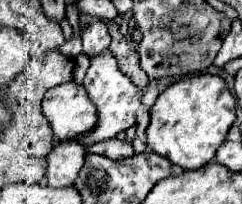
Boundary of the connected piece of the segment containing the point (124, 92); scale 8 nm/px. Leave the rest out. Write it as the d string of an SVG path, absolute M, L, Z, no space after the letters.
M104 50L104 54L90 60L90 68L88 68L86 78L84 78L84 88L86 88L88 96L92 98L92 102L96 104L96 108L100 110L96 130L92 130L92 134L80 136L80 140L84 144L94 144L94 142L116 138L118 132L124 132L130 126L134 126L136 112L138 112L140 104L142 104L142 90L136 88L130 82L130 78L118 70L116 58L110 54L110 50Z

